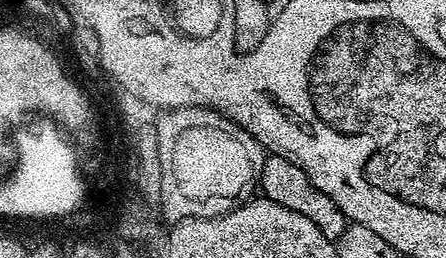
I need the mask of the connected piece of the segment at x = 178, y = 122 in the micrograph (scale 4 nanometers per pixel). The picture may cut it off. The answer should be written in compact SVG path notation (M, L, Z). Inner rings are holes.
M209 107L162 111L154 128L160 145L160 164L166 177L165 209L174 219L183 215L211 215L216 211L225 211L235 200L249 199L259 186L267 152L243 127L224 118L218 111L212 111Z

